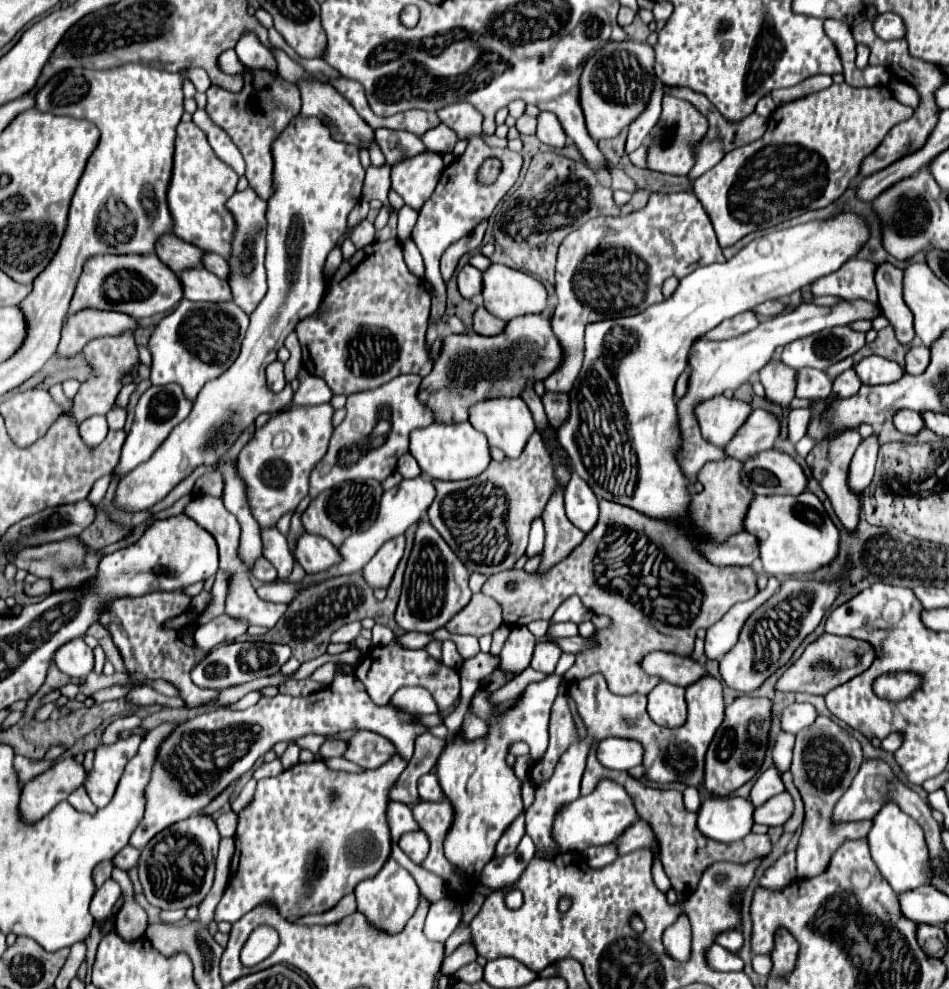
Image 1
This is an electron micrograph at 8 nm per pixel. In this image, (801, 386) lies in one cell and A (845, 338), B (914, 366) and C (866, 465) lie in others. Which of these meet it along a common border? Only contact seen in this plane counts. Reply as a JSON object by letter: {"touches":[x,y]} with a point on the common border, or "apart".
{"A":{"touches":[811,367]},"B":"apart","C":"apart"}

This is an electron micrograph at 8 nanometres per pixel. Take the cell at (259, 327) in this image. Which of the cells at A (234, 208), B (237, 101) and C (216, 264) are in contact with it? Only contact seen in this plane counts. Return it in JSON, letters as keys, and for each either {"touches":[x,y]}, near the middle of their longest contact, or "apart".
{"A":{"touches":[264,259]},"B":{"touches":[273,160]},"C":"apart"}

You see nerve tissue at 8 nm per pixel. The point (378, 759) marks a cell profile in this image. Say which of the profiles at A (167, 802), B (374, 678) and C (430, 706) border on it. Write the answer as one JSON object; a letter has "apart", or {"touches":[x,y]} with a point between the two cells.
{"A":{"touches":[381,735]},"B":"apart","C":"apart"}

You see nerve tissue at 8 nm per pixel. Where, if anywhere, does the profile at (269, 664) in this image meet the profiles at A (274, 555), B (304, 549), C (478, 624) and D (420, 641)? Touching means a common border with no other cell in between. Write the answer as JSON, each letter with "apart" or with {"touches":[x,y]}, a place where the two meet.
{"A":"apart","B":"apart","C":"apart","D":"apart"}

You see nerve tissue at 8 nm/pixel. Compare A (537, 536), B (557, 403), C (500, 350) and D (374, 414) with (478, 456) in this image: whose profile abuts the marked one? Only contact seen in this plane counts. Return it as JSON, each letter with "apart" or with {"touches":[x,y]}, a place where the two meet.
{"A":"apart","B":"apart","C":{"touches":[451,422]},"D":{"touches":[413,430]}}

